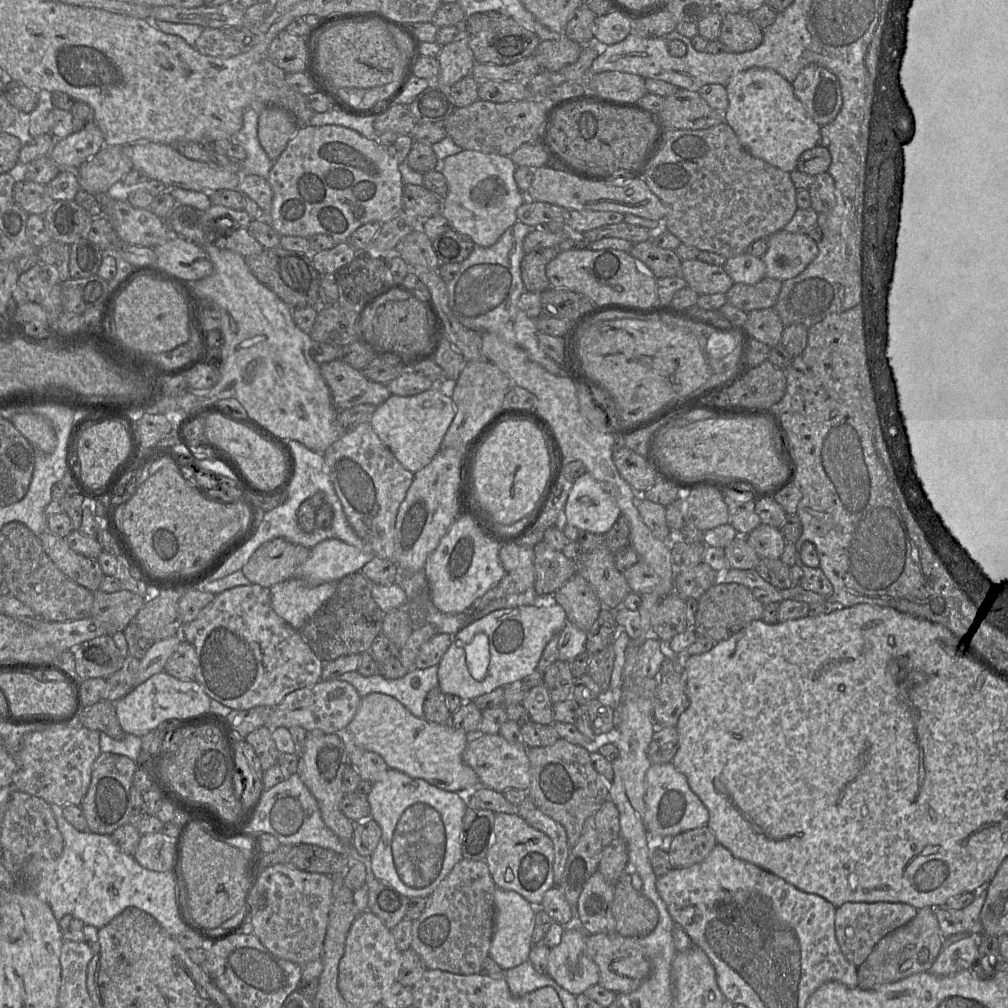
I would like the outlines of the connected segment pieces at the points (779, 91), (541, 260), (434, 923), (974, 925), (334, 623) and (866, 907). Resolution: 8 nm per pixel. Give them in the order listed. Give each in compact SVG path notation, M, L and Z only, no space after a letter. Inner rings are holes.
M750 68L733 76L725 86L729 106L724 112L724 120L754 157L791 173L796 170L804 151L820 145L821 126L797 99L792 83L776 71Z
M552 246L524 255L521 261L521 278L526 291L542 293L551 287L546 276L546 266L558 254L558 246Z
M462 858L428 897L420 917L412 921L411 948L423 959L428 969L439 969L454 974L481 973L484 960L489 956L494 931L494 892L496 885L484 860Z
M985 883L979 890L974 892L974 900L962 909L953 910L946 907L932 907L943 939L960 933L969 933L974 936L982 935L983 926L980 911L987 895L989 883Z
M361 571L347 575L338 582L333 596L299 630L304 641L323 663L369 652L376 637L382 633L385 613L372 597L373 585Z
M844 903L835 913L835 936L842 954L850 963L856 967L860 966L880 939L911 921L917 911L915 907L906 903Z

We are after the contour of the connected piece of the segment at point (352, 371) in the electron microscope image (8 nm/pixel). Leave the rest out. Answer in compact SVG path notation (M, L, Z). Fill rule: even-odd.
M340 359L321 364L320 372L337 410L361 404L379 406L392 395L387 384L369 380L362 371Z

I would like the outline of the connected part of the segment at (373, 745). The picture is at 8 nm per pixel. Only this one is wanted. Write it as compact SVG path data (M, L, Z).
M371 693L361 697L355 716L342 734L348 736L358 747L379 754L389 768L401 771L412 778L423 779L442 790L456 792L483 787L480 785L477 774L462 759L470 735L461 729L454 728L450 723L437 724L424 718L417 718L390 695Z

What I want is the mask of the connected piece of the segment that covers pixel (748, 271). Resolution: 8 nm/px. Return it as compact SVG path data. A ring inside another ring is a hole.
M748 252L728 258L723 267L734 283L753 285L766 276L764 260Z

